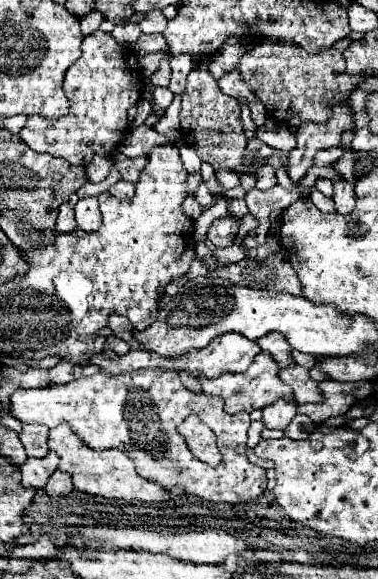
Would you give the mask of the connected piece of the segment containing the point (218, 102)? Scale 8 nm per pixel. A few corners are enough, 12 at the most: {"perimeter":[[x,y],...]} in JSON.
{"perimeter":[[209,70],[181,96],[181,134],[215,170],[239,170],[239,102]]}

